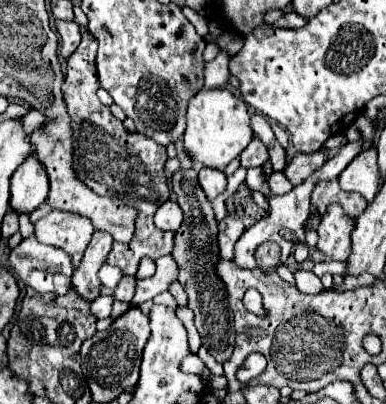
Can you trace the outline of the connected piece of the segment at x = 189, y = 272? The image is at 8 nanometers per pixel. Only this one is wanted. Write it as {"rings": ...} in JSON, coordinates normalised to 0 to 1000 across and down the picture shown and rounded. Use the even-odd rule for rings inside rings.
{"rings":[[[503,416],[466,421],[446,436],[446,470],[456,480],[456,500],[477,525],[477,550],[451,579],[446,639],[461,653],[461,698],[487,728],[487,757],[503,772],[503,807],[523,832],[523,856],[580,901],[606,866],[606,782],[591,762],[591,738],[575,693],[565,688],[560,653],[570,644],[565,629],[565,550],[549,520],[544,495],[508,446],[513,426]]]}

